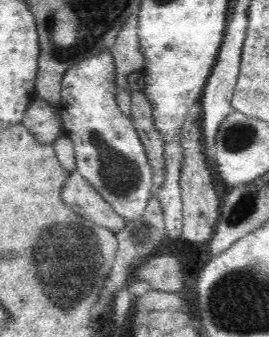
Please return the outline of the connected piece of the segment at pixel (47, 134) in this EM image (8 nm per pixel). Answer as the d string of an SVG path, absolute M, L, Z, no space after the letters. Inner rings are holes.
M35 96L25 110L22 122L40 144L51 145L64 134L58 110L45 99Z

